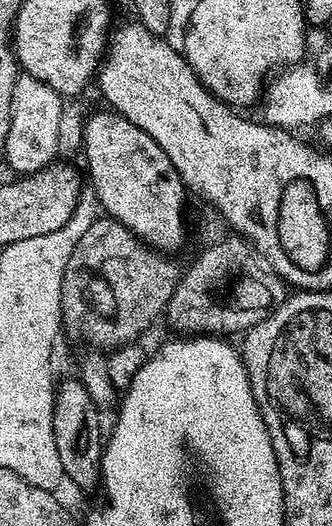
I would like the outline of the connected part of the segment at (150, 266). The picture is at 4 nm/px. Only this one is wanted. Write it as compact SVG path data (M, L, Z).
M98 218L88 227L79 244L71 250L71 258L67 258L61 291L61 315L64 323L81 332L83 339L90 340L90 345L101 350L114 350L134 343L152 326L153 319L164 313L175 286L181 281L182 269L177 269L176 262L169 256L172 255L140 240L118 220Z

